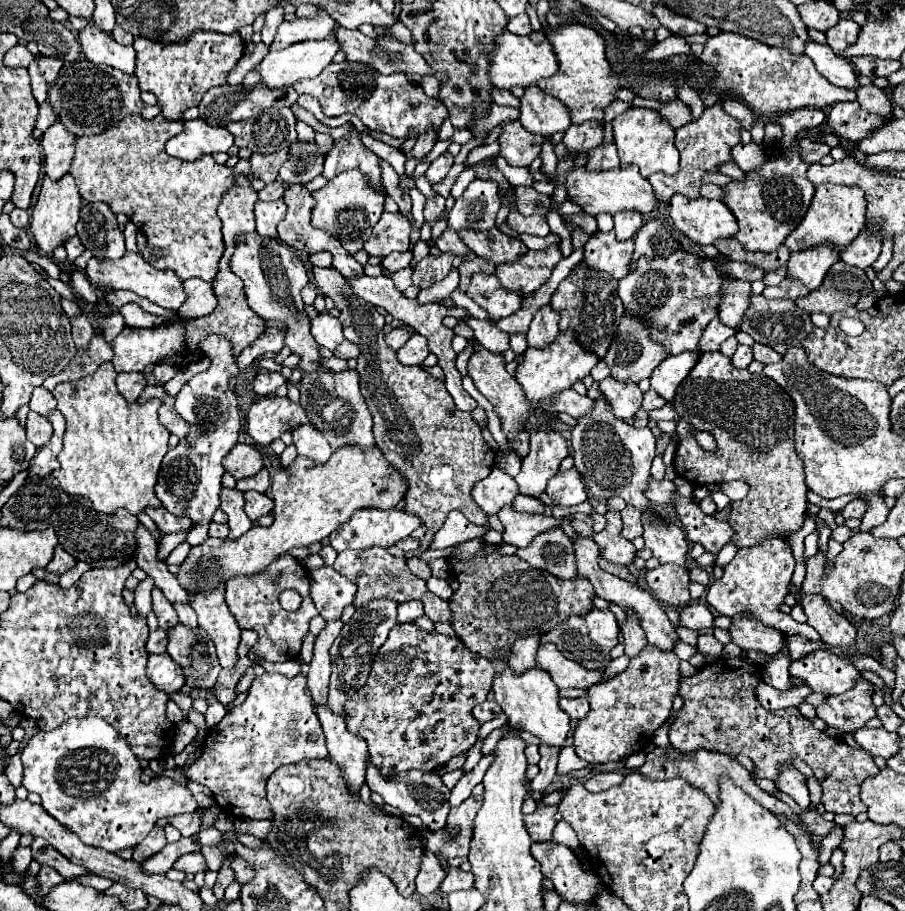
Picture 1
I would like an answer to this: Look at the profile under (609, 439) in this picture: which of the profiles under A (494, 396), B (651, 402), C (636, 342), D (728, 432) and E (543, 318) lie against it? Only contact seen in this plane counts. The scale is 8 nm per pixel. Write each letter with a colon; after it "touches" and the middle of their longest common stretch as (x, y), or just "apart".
A: apart
B: apart
C: apart
D: apart
E: apart

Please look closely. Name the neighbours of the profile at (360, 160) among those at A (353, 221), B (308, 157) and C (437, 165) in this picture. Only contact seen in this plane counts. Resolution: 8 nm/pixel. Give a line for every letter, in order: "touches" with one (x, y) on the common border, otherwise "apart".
A: touches (364, 174)
B: touches (323, 164)
C: apart

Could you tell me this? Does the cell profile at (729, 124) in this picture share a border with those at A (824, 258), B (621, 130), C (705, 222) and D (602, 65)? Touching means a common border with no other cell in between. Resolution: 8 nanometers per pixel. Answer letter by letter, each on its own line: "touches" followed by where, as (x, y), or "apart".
A: apart
B: touches (678, 162)
C: touches (683, 195)
D: apart

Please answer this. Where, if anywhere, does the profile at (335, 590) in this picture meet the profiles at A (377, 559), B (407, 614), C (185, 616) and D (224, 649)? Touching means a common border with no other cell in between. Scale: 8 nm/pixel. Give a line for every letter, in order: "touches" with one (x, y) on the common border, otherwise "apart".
A: touches (348, 579)
B: apart
C: apart
D: apart

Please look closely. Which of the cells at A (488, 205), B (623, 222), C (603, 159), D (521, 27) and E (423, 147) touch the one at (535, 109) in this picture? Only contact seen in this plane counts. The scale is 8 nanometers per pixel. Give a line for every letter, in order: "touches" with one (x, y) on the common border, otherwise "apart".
A: apart
B: apart
C: apart
D: apart
E: apart

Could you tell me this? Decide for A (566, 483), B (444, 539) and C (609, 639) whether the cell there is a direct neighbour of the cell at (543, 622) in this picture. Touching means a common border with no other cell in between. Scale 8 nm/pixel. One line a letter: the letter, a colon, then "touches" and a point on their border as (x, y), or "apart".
A: apart
B: touches (469, 539)
C: touches (569, 617)

